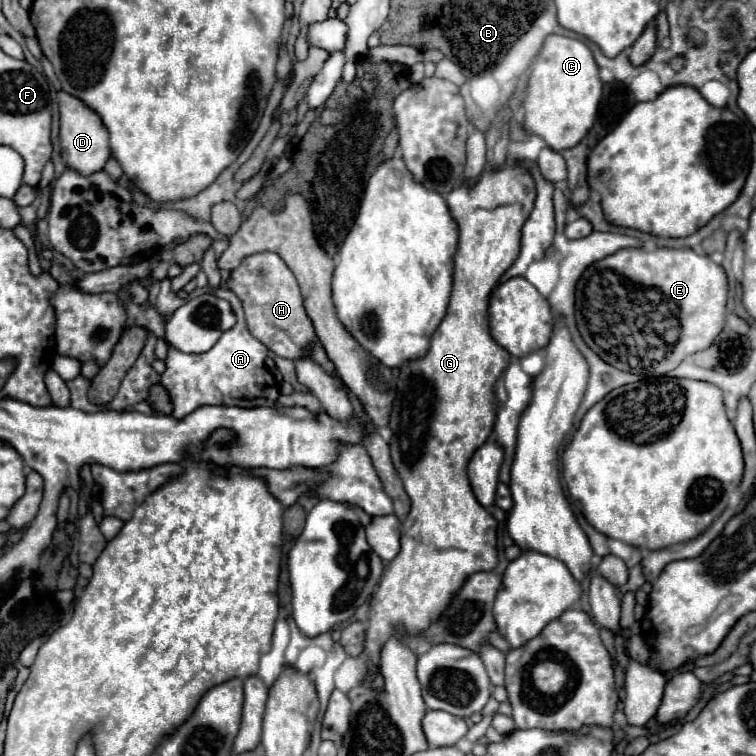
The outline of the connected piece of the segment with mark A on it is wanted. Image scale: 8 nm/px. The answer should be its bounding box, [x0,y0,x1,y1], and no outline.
[160,289,322,419]

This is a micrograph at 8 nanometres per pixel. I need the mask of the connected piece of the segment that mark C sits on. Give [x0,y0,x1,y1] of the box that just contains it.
[524,35,602,151]

